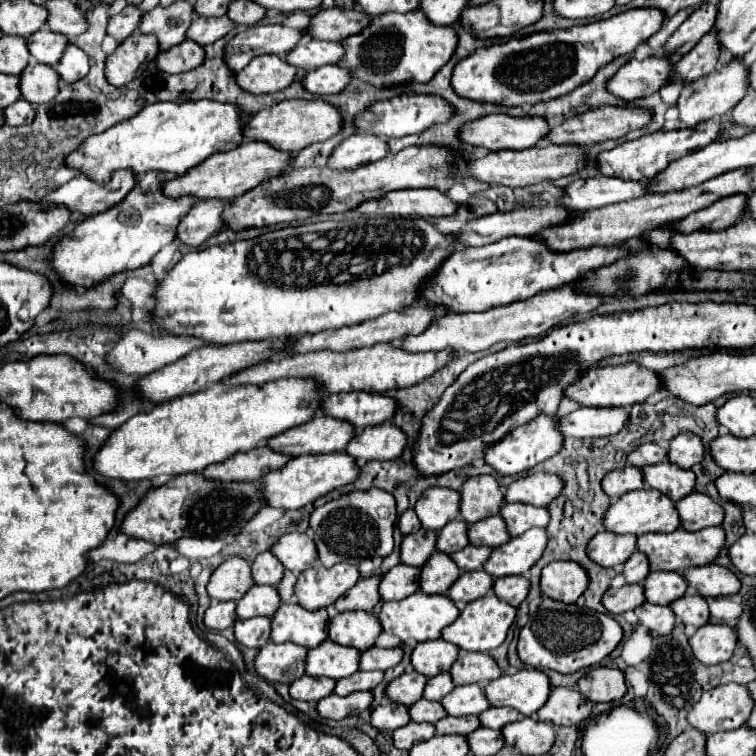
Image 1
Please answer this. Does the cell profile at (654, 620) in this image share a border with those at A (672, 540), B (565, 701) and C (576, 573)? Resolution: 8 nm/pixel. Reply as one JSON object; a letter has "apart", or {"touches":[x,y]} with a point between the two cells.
{"A":"apart","B":"apart","C":"apart"}

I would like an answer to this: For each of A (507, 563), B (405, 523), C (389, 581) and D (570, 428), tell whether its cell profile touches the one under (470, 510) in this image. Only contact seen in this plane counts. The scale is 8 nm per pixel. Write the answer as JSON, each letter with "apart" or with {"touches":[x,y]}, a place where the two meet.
{"A":"apart","B":"apart","C":"apart","D":"apart"}

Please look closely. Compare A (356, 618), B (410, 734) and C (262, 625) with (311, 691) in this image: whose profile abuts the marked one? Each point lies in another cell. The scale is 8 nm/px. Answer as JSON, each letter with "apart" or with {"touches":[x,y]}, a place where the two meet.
{"A":"apart","B":"apart","C":"apart"}

